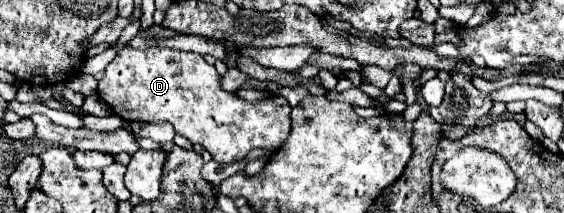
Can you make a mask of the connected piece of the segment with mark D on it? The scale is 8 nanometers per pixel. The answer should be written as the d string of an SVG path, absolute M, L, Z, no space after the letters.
M123 47L99 79L97 95L115 115L129 123L171 123L175 133L203 145L217 163L239 161L255 147L277 149L291 131L291 107L285 97L277 95L263 101L263 105L243 101L237 93L225 91L217 69L191 51Z

